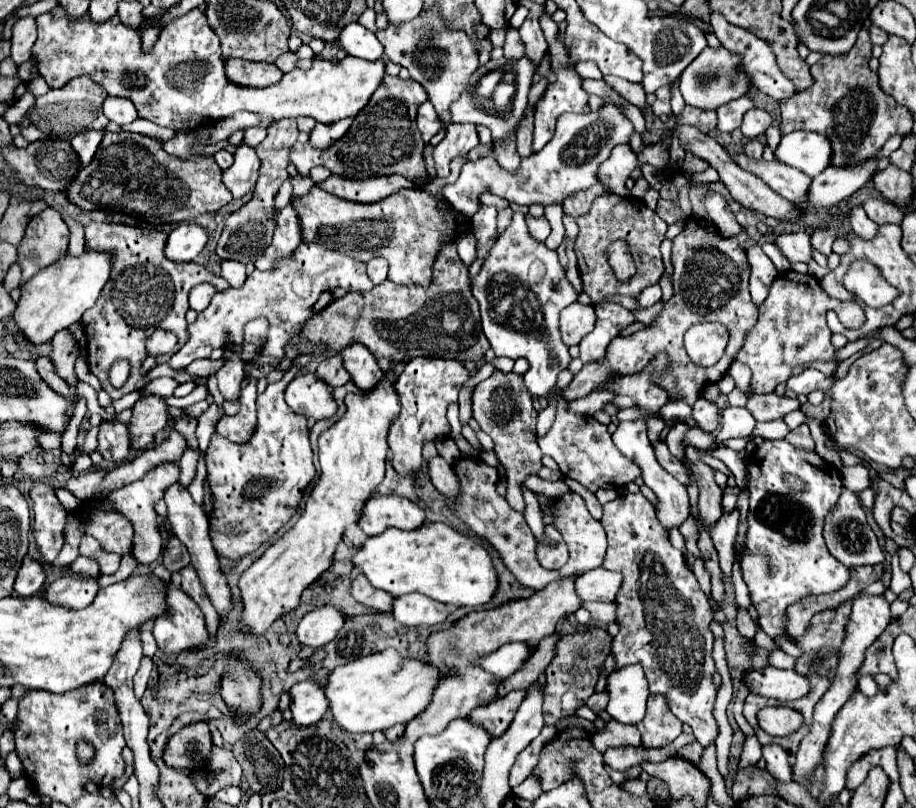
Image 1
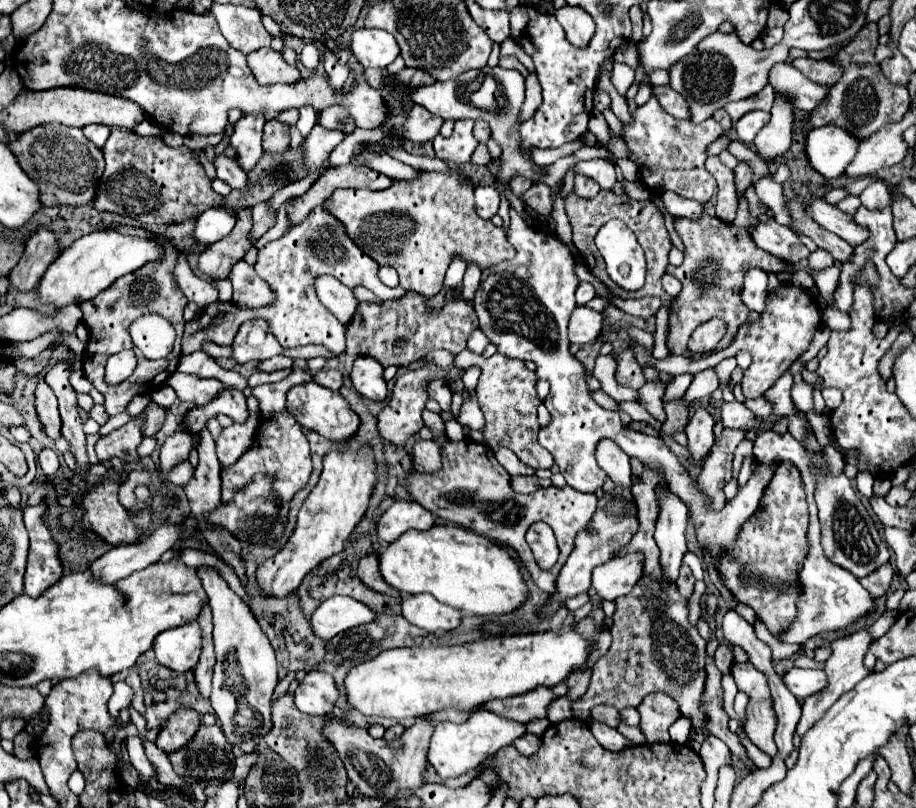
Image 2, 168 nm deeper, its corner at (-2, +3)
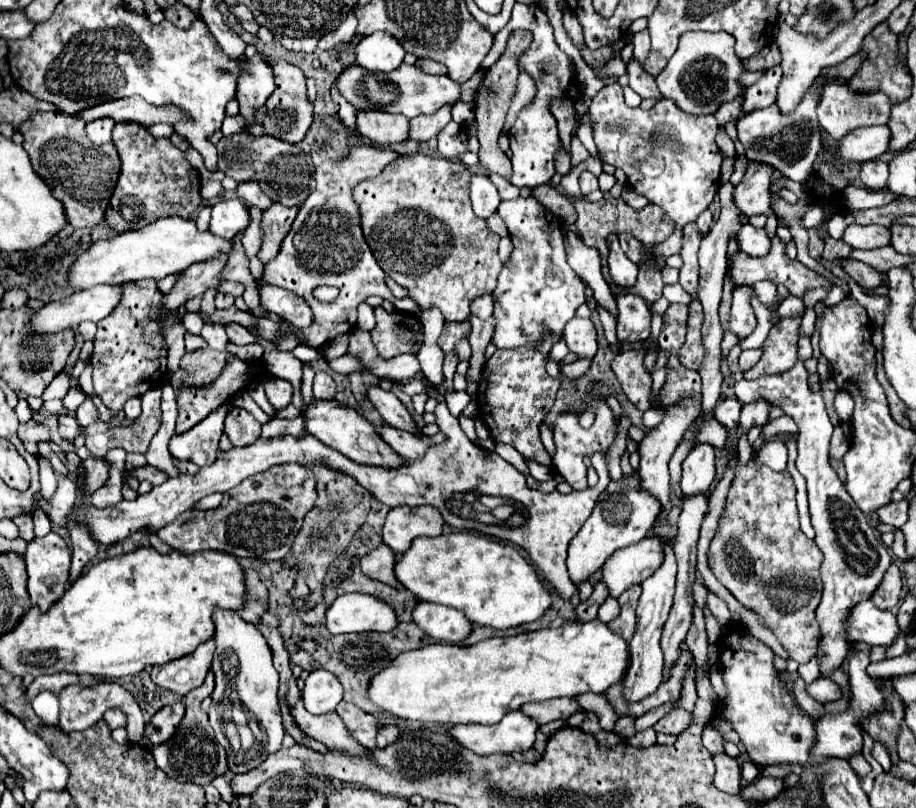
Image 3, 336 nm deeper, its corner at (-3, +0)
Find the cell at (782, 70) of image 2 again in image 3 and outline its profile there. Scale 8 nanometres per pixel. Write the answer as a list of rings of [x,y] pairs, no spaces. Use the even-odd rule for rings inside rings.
[[[830,83],[828,87],[824,87],[822,91],[822,101],[818,105],[818,121],[820,125],[836,139],[844,139],[844,135],[848,131],[866,127],[866,125],[886,125],[890,119],[890,109],[892,103],[888,103],[888,97],[882,95],[882,91],[874,91],[874,93],[856,93],[852,91],[846,83]]]

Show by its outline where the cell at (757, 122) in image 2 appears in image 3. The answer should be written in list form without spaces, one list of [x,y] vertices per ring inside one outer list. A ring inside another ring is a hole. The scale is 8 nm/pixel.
[[[828,75],[816,77],[816,83],[812,85],[812,89],[808,89],[804,93],[804,99],[796,105],[796,111],[790,111],[788,115],[784,115],[776,107],[776,103],[770,107],[764,107],[760,111],[750,111],[748,115],[742,115],[738,119],[738,139],[744,145],[746,157],[750,161],[764,163],[764,165],[778,169],[782,175],[786,175],[788,179],[792,179],[796,183],[806,183],[810,179],[810,175],[814,173],[812,165],[814,165],[818,153],[822,151],[822,135],[820,135],[822,127],[820,127],[818,115],[816,115],[816,107],[820,103],[820,95],[822,95],[820,89],[832,81],[840,81],[840,79],[828,77]]]

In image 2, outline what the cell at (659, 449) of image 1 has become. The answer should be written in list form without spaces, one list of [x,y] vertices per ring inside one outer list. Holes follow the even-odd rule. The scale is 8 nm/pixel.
[[[513,208],[507,240],[513,242],[517,256],[485,270],[485,280],[481,280],[475,292],[473,306],[479,316],[481,330],[497,346],[497,350],[509,358],[535,362],[537,378],[547,378],[551,384],[551,392],[545,398],[551,422],[539,430],[539,444],[553,454],[571,488],[579,492],[597,492],[603,488],[607,474],[595,462],[595,444],[601,438],[611,438],[617,442],[629,458],[637,458],[645,468],[659,472],[667,484],[671,484],[671,490],[689,506],[697,542],[699,546],[709,548],[711,564],[715,570],[719,570],[719,558],[723,558],[723,554],[735,546],[739,528],[757,510],[775,466],[759,466],[759,470],[755,470],[749,478],[747,486],[741,488],[733,500],[727,500],[723,510],[713,512],[713,508],[707,504],[707,496],[699,492],[699,486],[695,486],[695,480],[679,462],[679,458],[667,448],[663,438],[647,436],[623,426],[617,412],[607,412],[591,400],[589,388],[583,380],[583,366],[569,352],[567,320],[577,306],[575,282],[579,284],[579,280],[575,278],[575,260],[565,244],[557,236],[547,234],[547,230],[527,224]]]

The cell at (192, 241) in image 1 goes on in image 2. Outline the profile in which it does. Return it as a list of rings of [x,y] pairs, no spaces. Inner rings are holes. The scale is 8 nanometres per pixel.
[[[211,208],[203,212],[193,228],[193,240],[199,244],[213,244],[225,238],[235,226],[235,214],[227,212],[225,208]]]

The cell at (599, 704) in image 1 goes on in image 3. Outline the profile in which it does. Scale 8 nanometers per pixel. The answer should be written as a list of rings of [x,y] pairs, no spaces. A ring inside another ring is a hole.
[[[626,715],[626,717],[620,717],[618,721],[616,721],[616,733],[620,733],[624,739],[630,739],[634,733],[636,733],[636,729],[634,729],[634,717],[632,715]]]

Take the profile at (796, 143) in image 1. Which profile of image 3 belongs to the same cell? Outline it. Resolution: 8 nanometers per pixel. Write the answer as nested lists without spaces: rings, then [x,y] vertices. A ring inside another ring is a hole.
[[[862,127],[848,133],[840,141],[840,157],[842,161],[864,163],[870,159],[878,159],[888,153],[890,129],[884,127]]]

